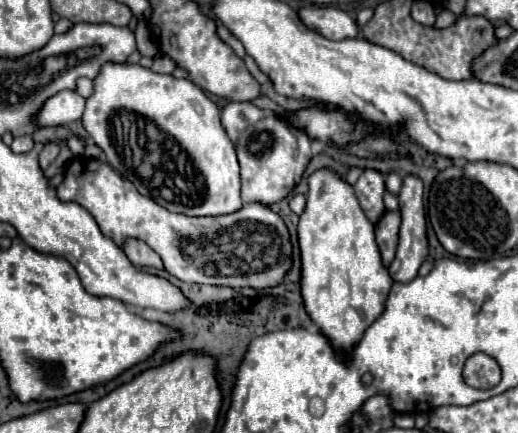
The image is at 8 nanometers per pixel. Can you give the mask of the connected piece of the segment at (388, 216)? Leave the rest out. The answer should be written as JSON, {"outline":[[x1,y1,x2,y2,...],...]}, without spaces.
{"outline":[[385,212,385,216,375,224,375,236,377,236,377,244,379,244,385,266,389,266,395,258,397,240,399,240,399,224,401,224,399,212]]}

